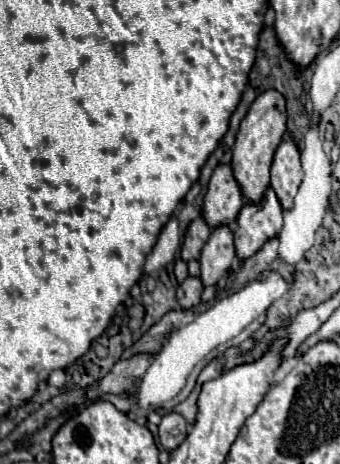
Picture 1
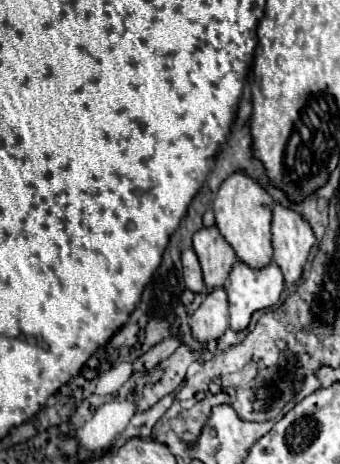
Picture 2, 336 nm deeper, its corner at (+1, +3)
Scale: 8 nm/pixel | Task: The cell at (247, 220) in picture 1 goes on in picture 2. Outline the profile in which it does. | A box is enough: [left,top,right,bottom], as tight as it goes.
[226,263,284,333]

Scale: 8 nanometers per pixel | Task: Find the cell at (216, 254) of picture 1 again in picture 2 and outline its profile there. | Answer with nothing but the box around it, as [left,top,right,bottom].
[190,289,228,345]

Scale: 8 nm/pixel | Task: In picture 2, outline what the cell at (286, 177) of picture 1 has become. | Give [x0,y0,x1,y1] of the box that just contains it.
[272,205,316,287]

